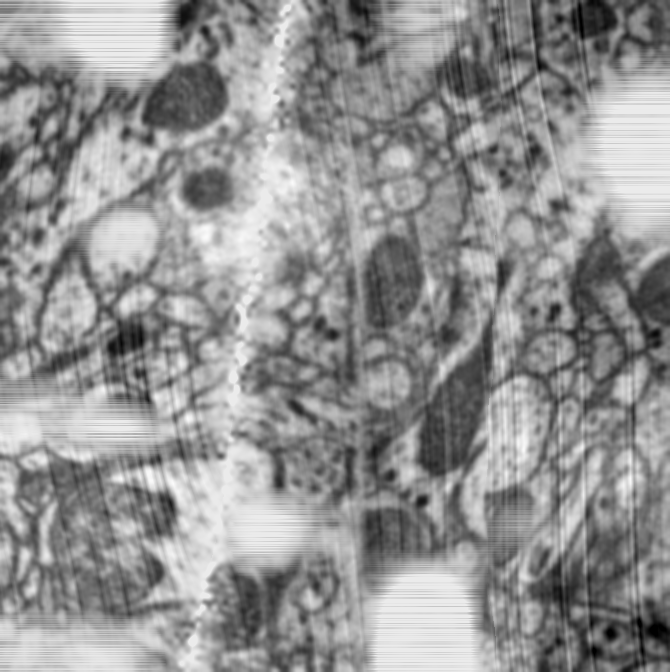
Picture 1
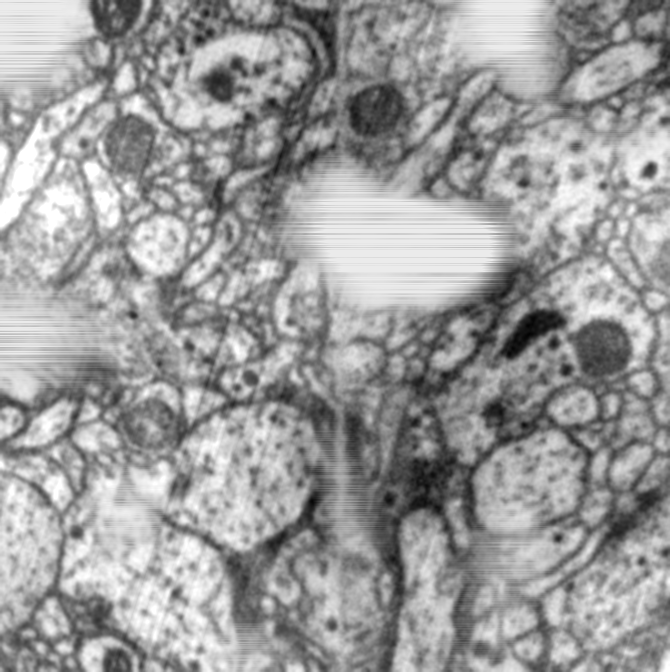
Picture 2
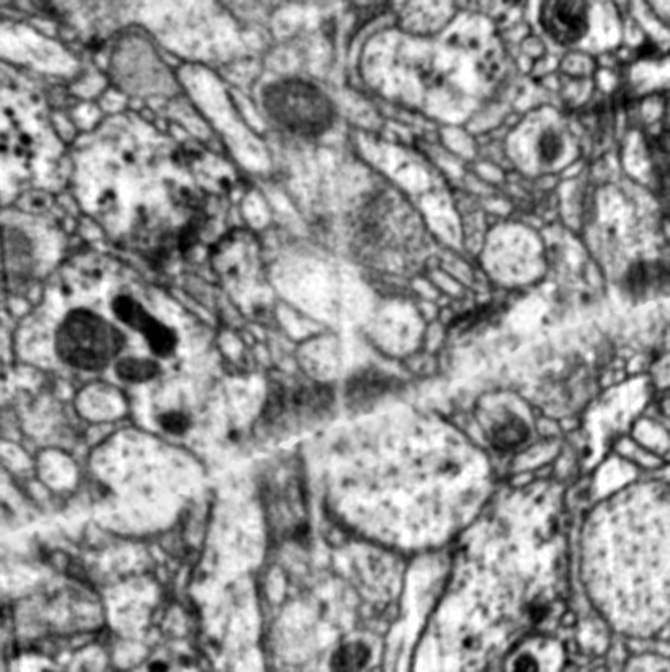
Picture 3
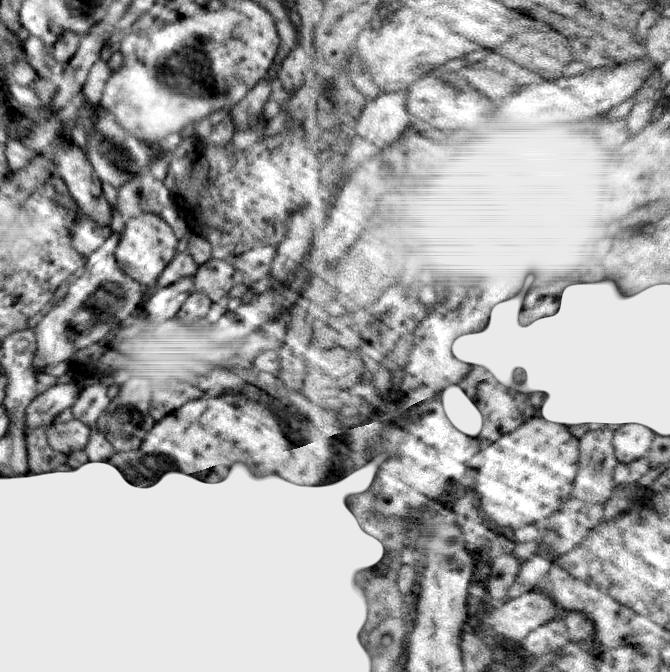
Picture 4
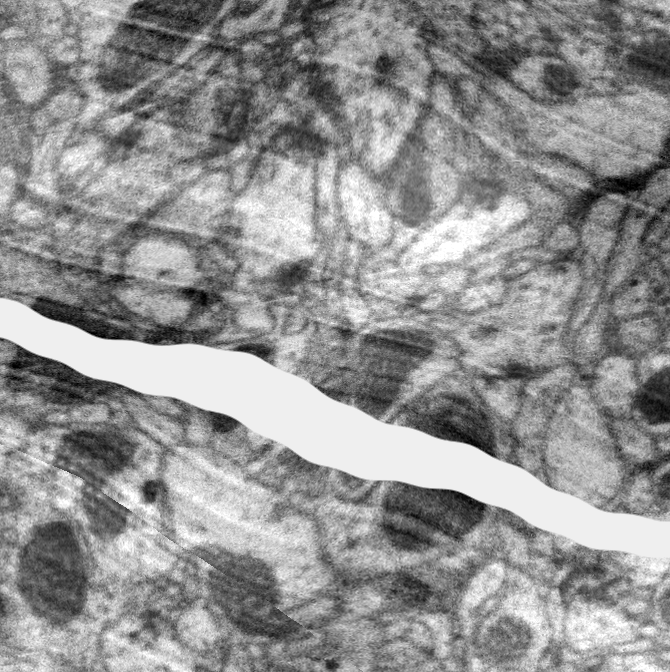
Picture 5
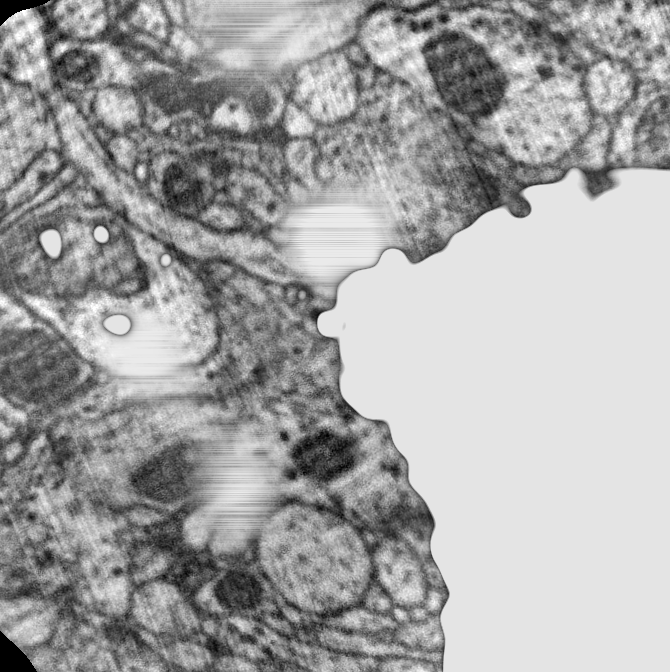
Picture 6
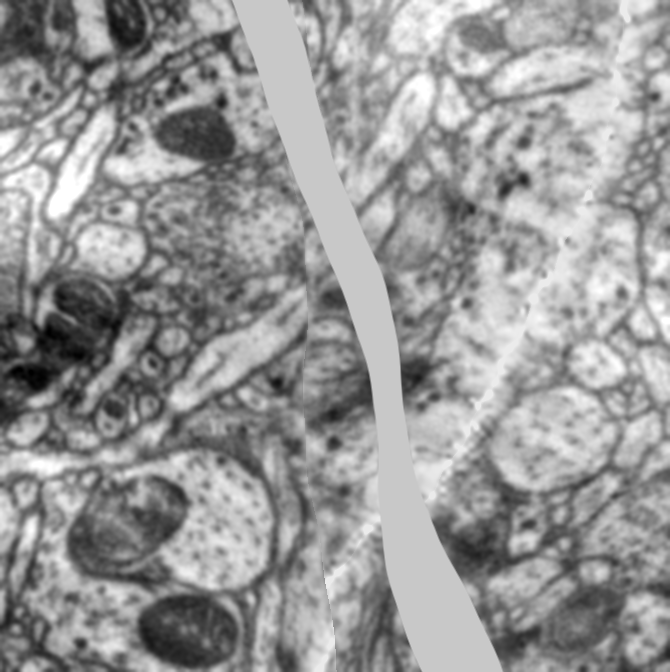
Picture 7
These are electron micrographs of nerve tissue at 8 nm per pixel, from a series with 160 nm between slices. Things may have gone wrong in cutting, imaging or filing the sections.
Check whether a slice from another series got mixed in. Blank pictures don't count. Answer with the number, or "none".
5

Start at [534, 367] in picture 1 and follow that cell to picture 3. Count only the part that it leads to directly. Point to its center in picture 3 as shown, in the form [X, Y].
[96, 402]

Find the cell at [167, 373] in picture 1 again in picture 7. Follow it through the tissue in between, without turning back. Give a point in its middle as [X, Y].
[170, 341]

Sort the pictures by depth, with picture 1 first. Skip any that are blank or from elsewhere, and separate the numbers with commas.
1, 6, 7, 4, 2, 3

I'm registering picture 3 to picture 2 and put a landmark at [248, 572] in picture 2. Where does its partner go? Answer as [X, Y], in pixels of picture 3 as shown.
[409, 577]

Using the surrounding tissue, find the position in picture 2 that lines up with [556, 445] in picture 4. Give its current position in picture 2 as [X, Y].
[553, 456]

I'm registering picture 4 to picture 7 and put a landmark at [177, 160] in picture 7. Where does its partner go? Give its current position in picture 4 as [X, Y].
[165, 110]

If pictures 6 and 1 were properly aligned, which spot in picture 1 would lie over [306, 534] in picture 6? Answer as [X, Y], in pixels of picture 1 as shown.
[495, 435]

